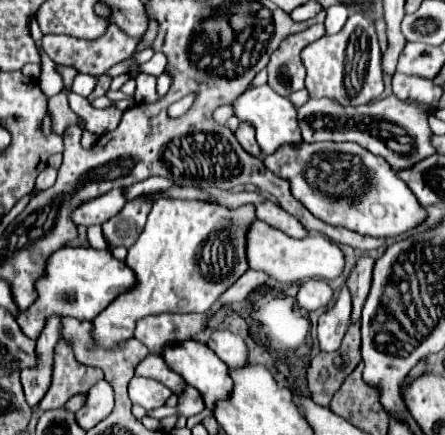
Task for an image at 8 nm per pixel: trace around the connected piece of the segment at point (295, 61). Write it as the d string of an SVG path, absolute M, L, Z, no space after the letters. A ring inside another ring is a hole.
M312 25L304 31L298 31L296 35L288 35L288 39L284 39L280 43L280 47L272 53L270 63L268 63L268 85L288 97L290 93L304 89L304 63L300 59L300 51L320 39L324 35L324 27L322 25Z

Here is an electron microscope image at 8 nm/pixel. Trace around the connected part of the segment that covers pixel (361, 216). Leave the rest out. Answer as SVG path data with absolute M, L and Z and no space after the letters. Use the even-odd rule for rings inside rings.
M300 143L296 147L280 147L276 153L264 157L264 165L274 173L280 175L290 183L292 195L318 219L330 225L340 225L352 229L360 235L370 235L378 239L392 239L400 237L428 217L428 211L420 205L420 201L412 195L408 185L380 159L380 155L372 155L368 149L360 147L358 143Z

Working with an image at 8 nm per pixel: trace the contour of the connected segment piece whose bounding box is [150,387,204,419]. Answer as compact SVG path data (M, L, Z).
M186 387L184 395L178 397L178 405L176 407L154 409L154 411L150 411L150 417L154 417L154 419L162 419L162 417L168 417L168 415L192 417L192 415L198 415L202 409L204 409L204 401L202 401L200 393L196 389L192 389L192 387Z

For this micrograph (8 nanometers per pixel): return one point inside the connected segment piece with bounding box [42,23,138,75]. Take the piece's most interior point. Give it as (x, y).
(94, 57)

